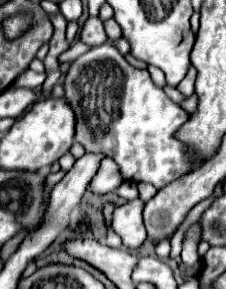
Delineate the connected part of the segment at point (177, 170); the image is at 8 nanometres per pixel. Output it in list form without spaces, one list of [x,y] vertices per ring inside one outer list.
[[[110,43],[92,47],[76,61],[72,61],[62,85],[66,91],[64,99],[76,115],[76,143],[80,143],[86,153],[96,153],[114,159],[120,167],[120,175],[124,181],[150,183],[156,189],[162,189],[182,177],[188,171],[188,165],[192,165],[190,159],[186,159],[184,145],[174,139],[174,131],[178,131],[178,127],[188,119],[188,113],[154,85],[146,69],[136,69],[126,63],[122,53],[118,53],[118,49]]]

